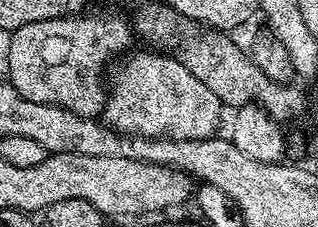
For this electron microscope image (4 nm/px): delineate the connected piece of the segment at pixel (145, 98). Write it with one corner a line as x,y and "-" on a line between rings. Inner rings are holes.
160,52
145,53
149,54
130,53
120,63
121,71
114,78
112,75
103,115
104,125
126,136
139,138
177,138
181,141
214,137
223,113
215,92
195,80
179,60

